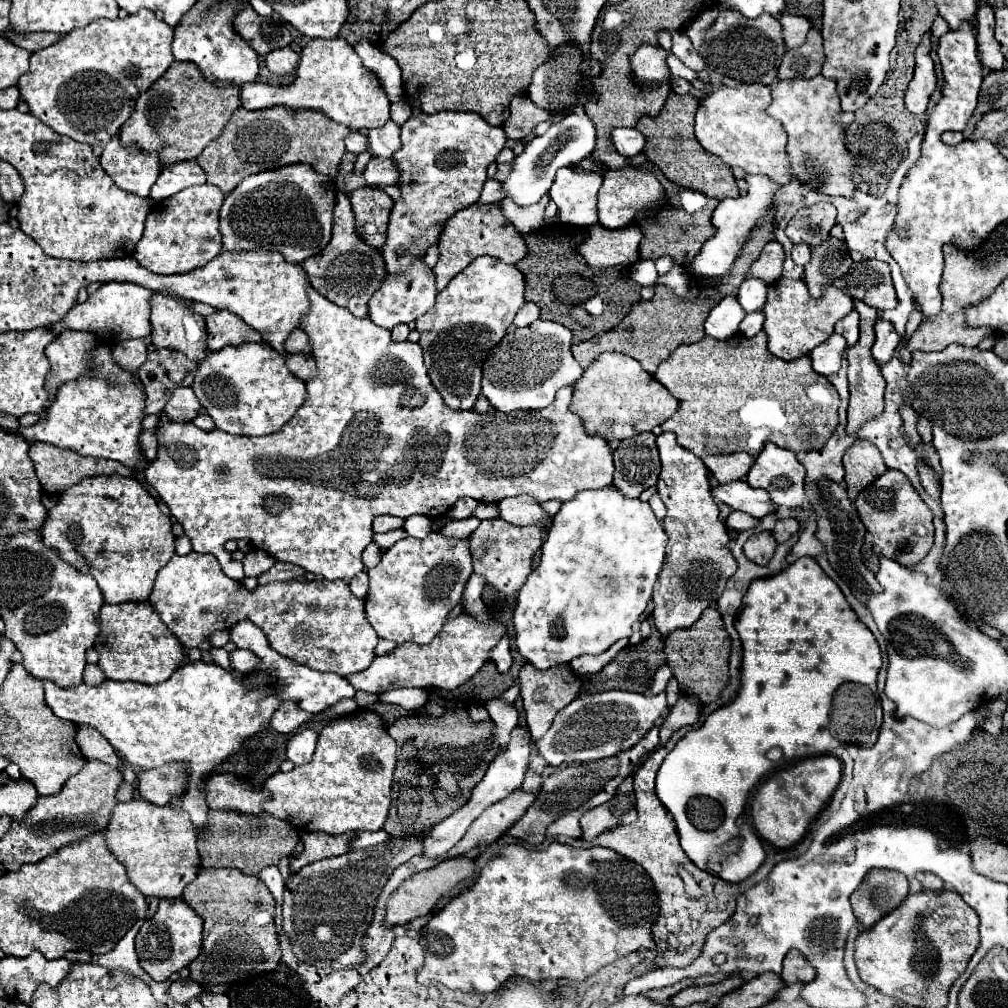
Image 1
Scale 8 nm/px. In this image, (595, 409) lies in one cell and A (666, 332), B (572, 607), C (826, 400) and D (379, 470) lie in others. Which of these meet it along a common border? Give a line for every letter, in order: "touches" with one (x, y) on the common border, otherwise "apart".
A: touches (624, 354)
B: apart
C: touches (670, 394)
D: touches (580, 416)

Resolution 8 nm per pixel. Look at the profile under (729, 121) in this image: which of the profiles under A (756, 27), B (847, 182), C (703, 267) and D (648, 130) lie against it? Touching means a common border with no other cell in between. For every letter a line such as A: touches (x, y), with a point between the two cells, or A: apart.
A: touches (756, 82)
B: touches (782, 128)
C: touches (765, 176)
D: touches (701, 144)

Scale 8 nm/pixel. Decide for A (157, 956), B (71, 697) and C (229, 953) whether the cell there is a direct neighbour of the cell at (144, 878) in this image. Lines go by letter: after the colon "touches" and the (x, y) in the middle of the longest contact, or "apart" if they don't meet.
A: touches (171, 899)
B: touches (189, 817)
C: touches (189, 882)

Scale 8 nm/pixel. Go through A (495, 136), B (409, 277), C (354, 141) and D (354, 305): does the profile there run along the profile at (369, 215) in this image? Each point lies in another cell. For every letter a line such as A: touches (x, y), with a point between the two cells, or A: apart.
A: touches (388, 223)
B: apart
C: apart
D: touches (357, 230)

